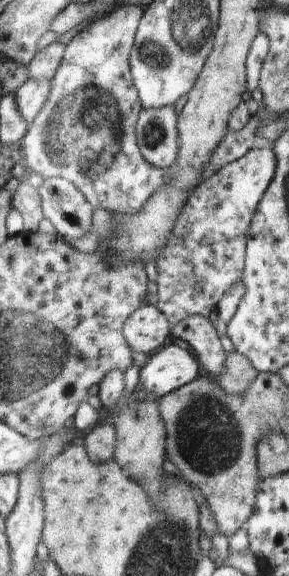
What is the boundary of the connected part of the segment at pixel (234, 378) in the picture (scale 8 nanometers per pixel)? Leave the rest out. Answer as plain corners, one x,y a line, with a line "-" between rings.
235,350
227,352
226,363
215,381
228,394
242,394
258,373
247,358

